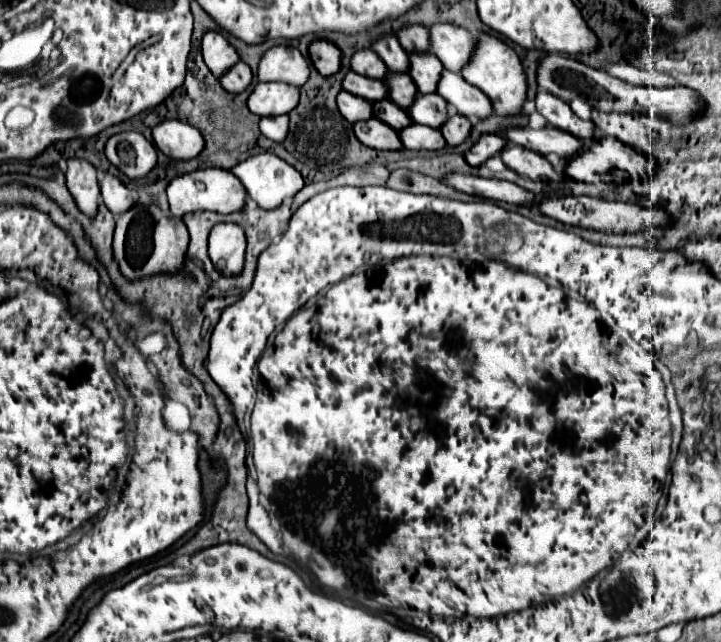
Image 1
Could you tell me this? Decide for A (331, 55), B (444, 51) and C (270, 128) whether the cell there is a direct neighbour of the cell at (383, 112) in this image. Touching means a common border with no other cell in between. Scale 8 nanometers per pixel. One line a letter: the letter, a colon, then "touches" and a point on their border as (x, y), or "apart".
A: apart
B: apart
C: apart

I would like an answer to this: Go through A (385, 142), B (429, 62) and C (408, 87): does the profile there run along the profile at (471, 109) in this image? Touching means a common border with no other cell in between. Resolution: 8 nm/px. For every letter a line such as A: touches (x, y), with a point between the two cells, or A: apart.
A: apart
B: touches (438, 79)
C: apart

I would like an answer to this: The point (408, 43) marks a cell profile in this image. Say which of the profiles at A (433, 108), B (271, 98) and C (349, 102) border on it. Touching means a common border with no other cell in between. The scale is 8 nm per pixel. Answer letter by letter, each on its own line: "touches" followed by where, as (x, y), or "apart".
A: apart
B: apart
C: apart

